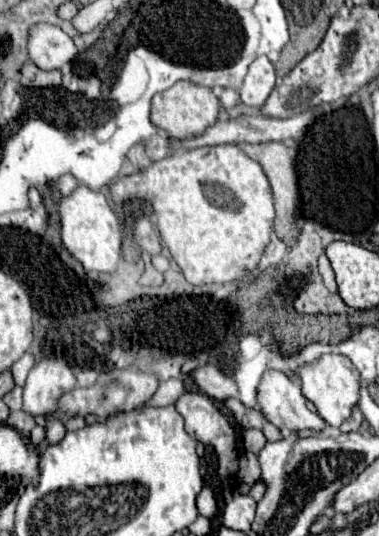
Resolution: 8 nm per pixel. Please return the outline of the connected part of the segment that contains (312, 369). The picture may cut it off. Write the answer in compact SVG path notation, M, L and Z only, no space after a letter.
M322 356L314 366L304 366L298 374L298 380L302 386L302 394L314 402L320 418L324 418L334 428L340 428L340 424L352 416L352 410L360 400L360 372L346 356Z

